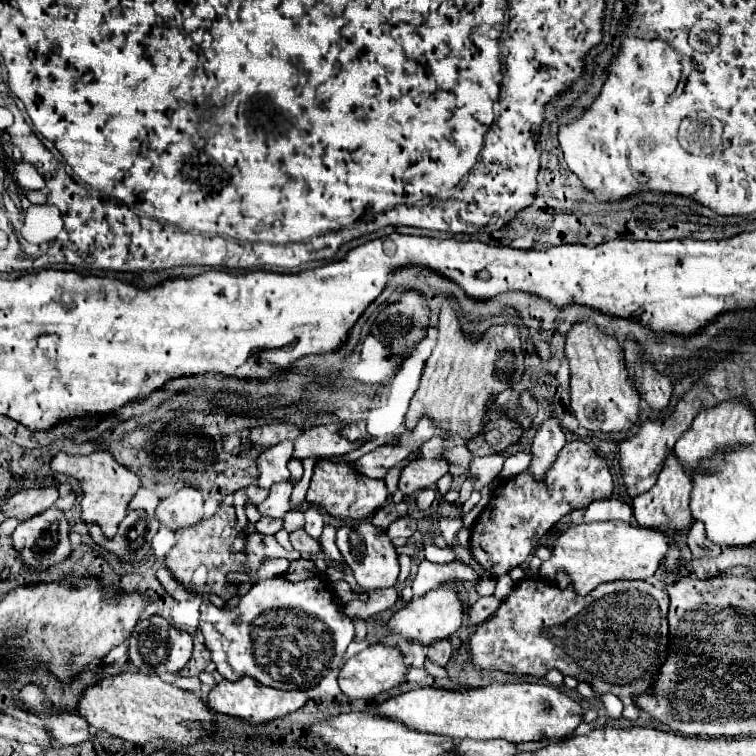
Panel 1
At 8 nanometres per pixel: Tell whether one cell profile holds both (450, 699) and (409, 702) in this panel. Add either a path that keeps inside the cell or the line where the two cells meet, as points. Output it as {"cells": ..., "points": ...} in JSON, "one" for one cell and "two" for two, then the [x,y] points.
{"cells":"one","points":[[428,710]]}

